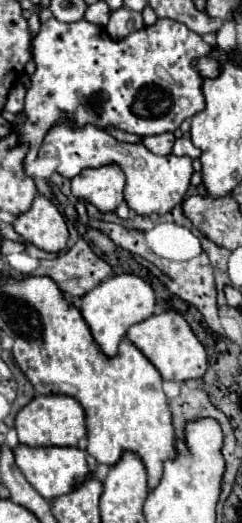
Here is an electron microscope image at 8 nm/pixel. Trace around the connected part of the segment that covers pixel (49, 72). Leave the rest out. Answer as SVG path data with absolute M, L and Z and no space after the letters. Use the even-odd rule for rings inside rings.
M58 19L44 21L34 39L36 73L32 75L32 87L26 91L24 105L28 119L18 129L18 143L28 145L24 163L30 163L38 157L44 135L62 117L62 113L66 113L76 125L94 123L104 129L116 127L140 137L176 131L184 119L190 119L204 109L204 77L218 77L220 73L220 63L210 53L212 45L190 31L184 23L172 19L158 19L154 25L144 27L120 41L112 41L102 27L84 19L76 23L60 23Z

